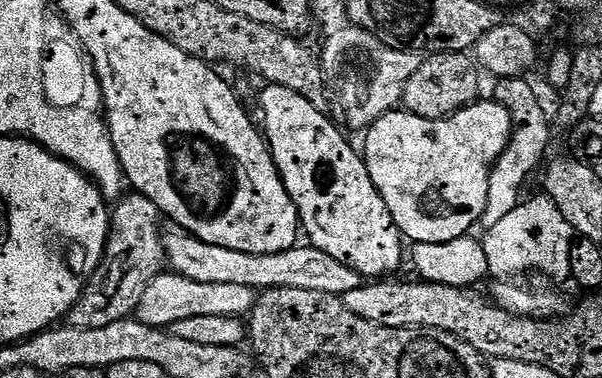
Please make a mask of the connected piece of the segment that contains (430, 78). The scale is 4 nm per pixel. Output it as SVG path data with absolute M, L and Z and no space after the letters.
M433 52L430 53L421 62L420 69L417 70L408 84L404 88L402 98L402 107L408 112L417 114L421 118L429 118L436 120L437 118L445 118L453 115L457 110L469 107L470 104L476 103L480 99L479 93L479 76L481 77L481 69L474 59L465 52Z

